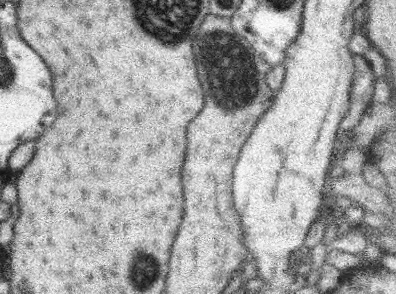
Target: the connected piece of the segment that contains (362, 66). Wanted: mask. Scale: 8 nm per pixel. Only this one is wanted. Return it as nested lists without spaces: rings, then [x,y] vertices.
[[[352,54],[356,68],[353,85],[350,92],[350,107],[346,117],[341,121],[340,128],[349,134],[357,123],[361,121],[368,103],[373,96],[374,83],[377,80],[373,69],[366,58],[360,54]]]

